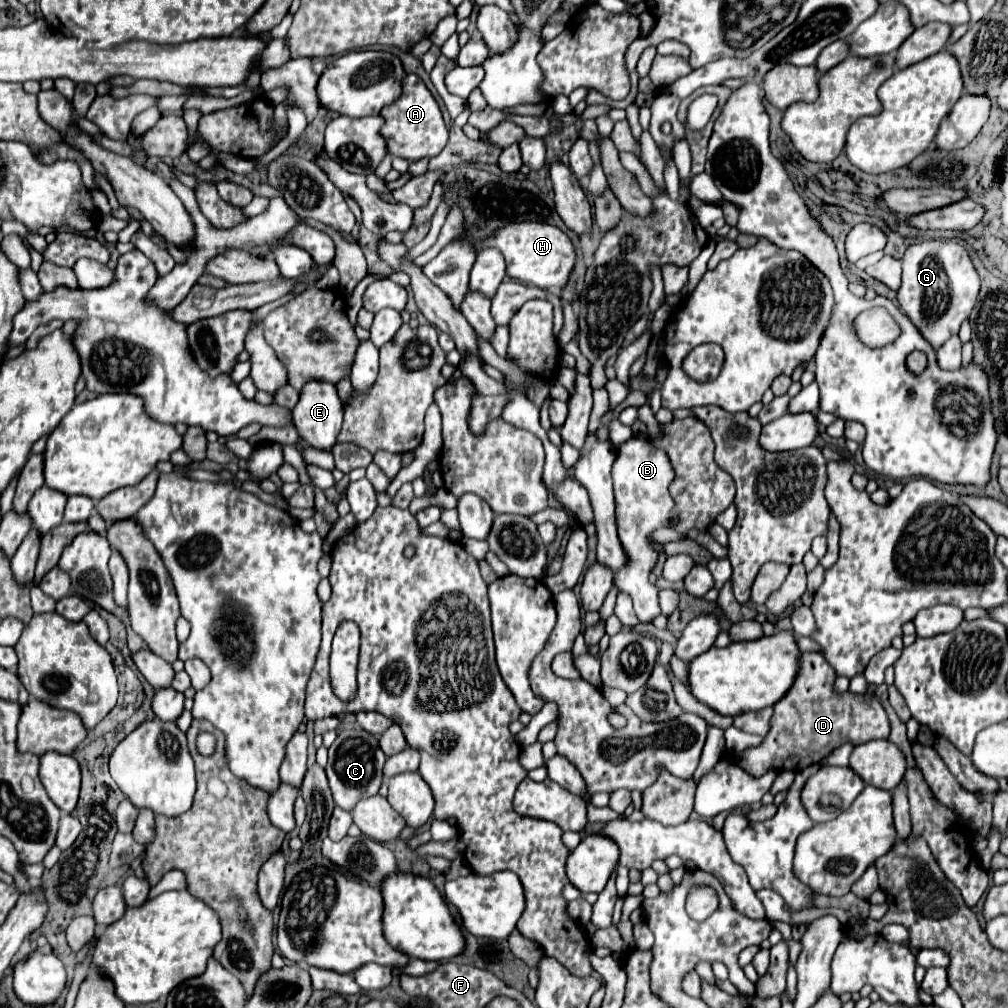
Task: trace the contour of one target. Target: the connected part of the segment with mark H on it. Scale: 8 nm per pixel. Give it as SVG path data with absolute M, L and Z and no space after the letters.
M524 221L524 223L506 225L504 229L496 231L488 241L484 241L484 245L480 247L484 249L486 245L496 245L496 249L500 249L500 253L506 259L508 275L512 279L522 281L522 283L532 283L536 287L548 287L548 289L562 291L576 265L576 249L570 237L558 227L546 225L546 223Z

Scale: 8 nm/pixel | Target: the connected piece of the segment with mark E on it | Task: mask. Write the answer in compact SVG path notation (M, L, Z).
M318 381L306 383L306 389L302 389L302 393L300 393L298 405L292 409L292 419L300 433L300 439L306 441L310 447L314 447L318 451L328 451L328 453L332 451L332 447L336 445L336 439L340 435L342 417L344 417L344 407L340 403L336 387L318 383Z

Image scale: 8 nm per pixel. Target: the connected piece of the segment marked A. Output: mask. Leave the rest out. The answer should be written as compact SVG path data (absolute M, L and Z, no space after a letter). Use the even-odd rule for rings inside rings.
M414 73L402 79L402 95L392 105L386 105L380 111L380 115L384 117L384 125L380 133L386 141L388 153L392 153L394 157L402 157L408 161L418 161L424 157L430 159L438 155L448 143L448 129L446 129L442 111L436 99L432 97L432 93L428 91L428 87Z

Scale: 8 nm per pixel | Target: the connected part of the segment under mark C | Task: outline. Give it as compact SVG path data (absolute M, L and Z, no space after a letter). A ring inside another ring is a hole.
M362 727L338 731L336 741L328 749L328 765L326 765L326 775L328 775L336 805L346 811L352 811L360 799L376 795L384 779L382 775L384 761L386 761L386 755L382 753L378 739L372 733L366 733Z

